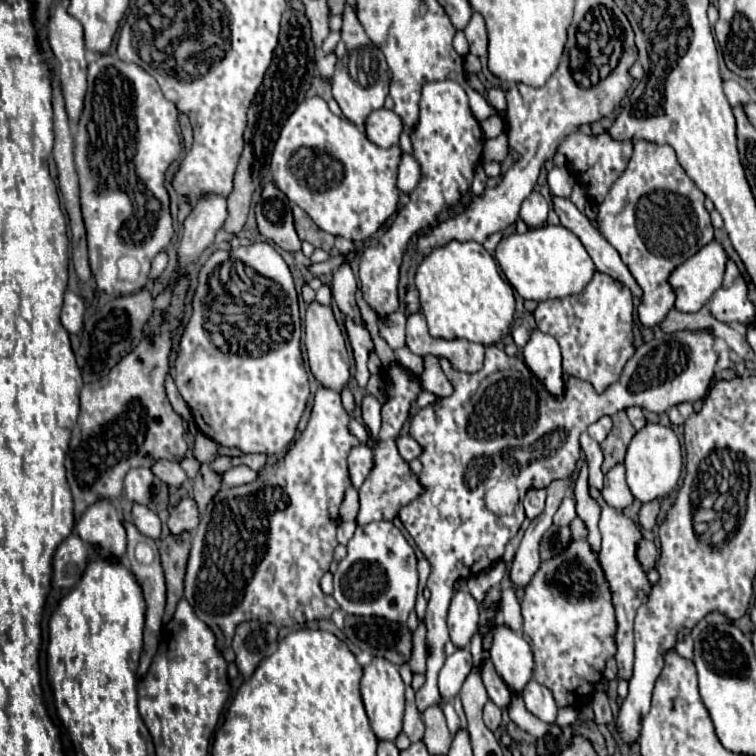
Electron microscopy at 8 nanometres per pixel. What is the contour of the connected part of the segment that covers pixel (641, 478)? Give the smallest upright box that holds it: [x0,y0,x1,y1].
[624,422,682,504]

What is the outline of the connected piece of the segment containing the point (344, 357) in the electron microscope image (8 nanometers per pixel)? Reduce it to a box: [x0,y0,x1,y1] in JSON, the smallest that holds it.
[306,302,350,394]

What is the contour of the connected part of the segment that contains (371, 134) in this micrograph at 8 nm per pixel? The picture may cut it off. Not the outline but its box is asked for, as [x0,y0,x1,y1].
[366,110,402,148]

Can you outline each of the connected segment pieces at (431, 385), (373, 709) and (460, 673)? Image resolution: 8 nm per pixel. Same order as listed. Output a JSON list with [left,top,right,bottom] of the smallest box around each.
[[420,356,454,396],[360,658,404,742],[438,648,472,700]]

